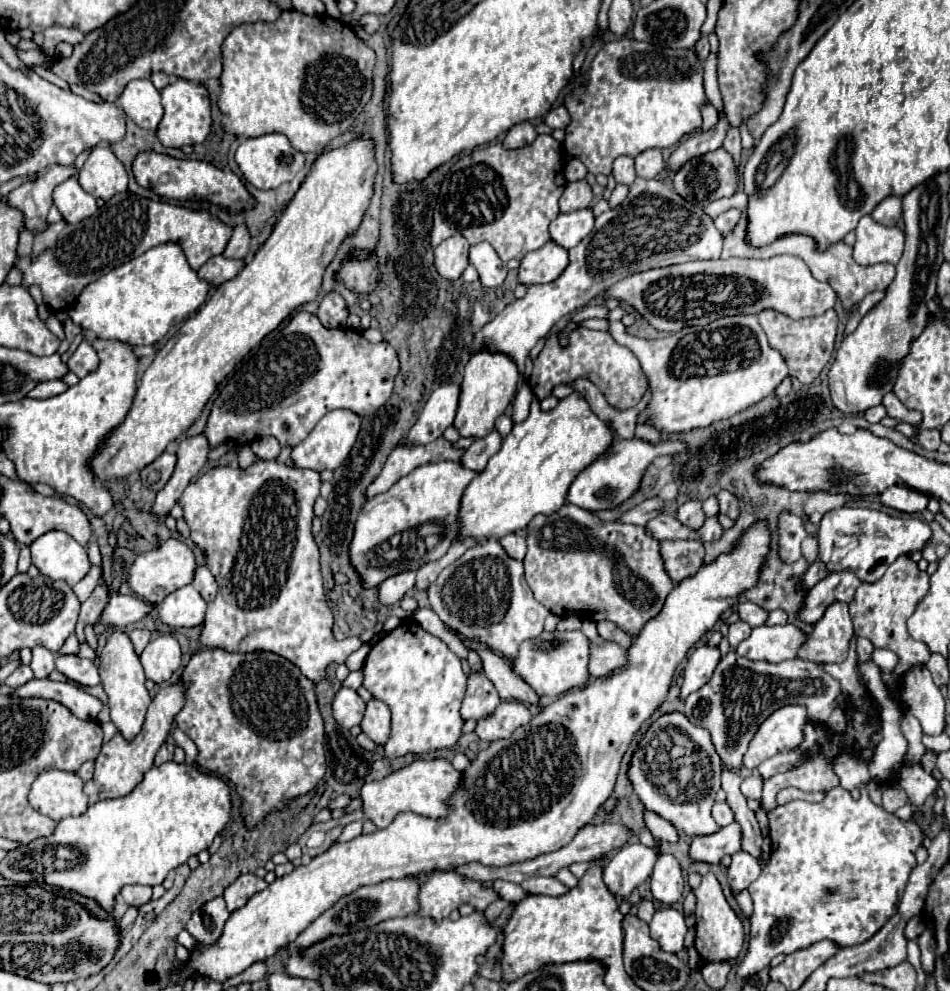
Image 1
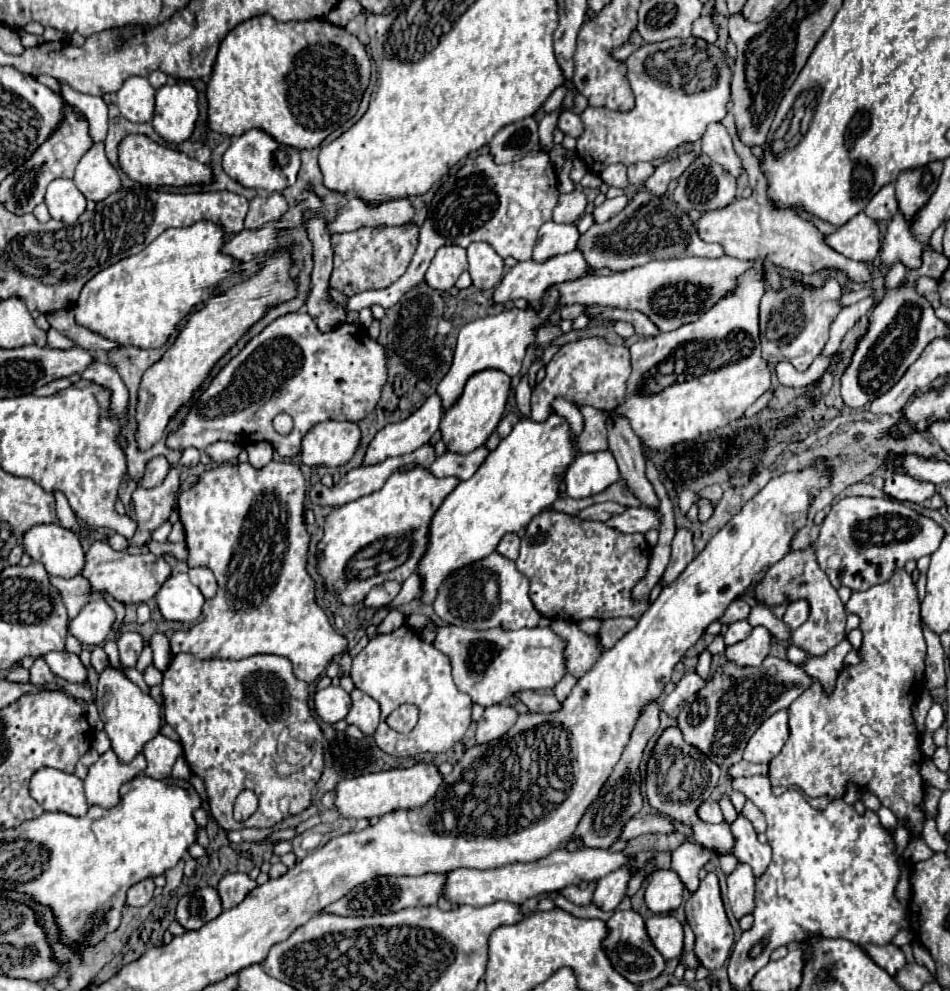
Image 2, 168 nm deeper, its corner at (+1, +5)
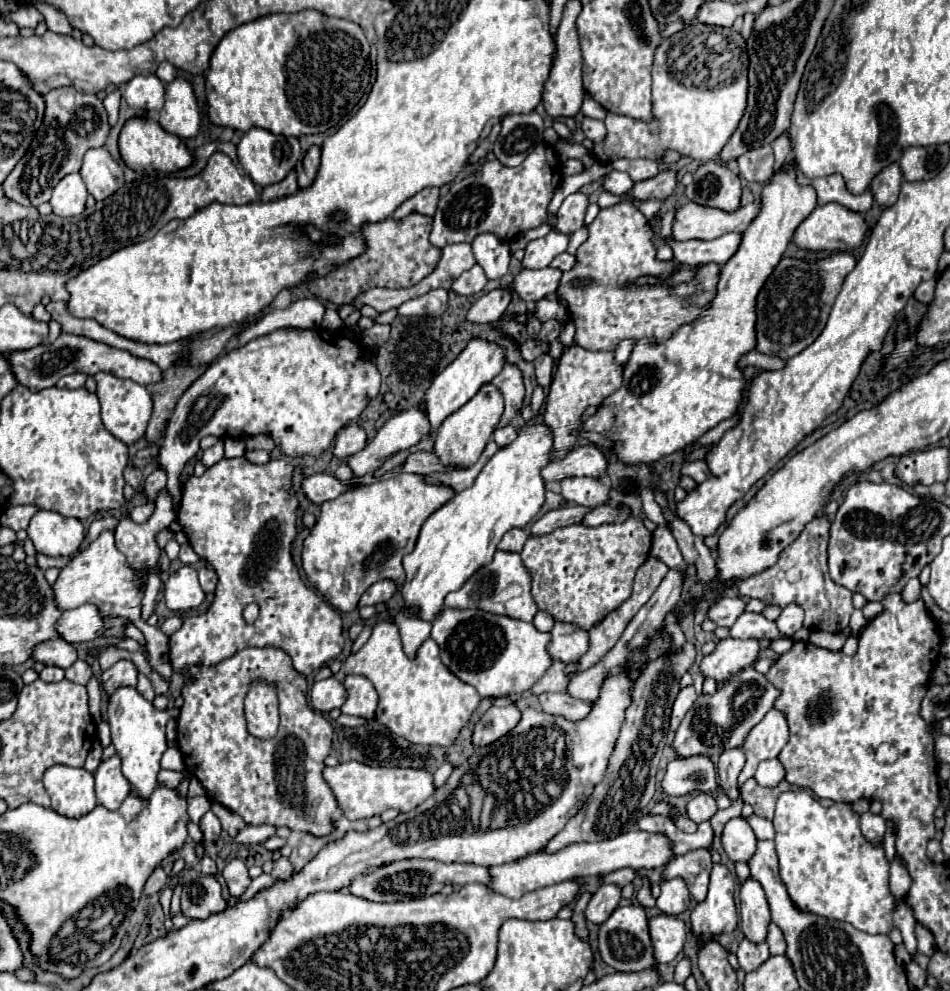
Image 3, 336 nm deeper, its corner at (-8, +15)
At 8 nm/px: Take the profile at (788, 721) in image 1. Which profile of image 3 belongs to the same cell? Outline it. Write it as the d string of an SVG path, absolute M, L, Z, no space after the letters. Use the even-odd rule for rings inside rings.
M769 710L765 718L755 724L743 740L743 752L747 756L745 768L757 768L767 758L777 758L789 740L787 720L779 710Z

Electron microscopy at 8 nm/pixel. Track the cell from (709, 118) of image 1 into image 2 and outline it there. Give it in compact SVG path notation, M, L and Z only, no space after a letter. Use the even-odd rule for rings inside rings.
M714 122L708 126L708 130L702 138L702 154L710 156L714 162L718 162L734 178L738 178L744 170L740 158L736 156L734 148L732 148L732 140L720 122Z

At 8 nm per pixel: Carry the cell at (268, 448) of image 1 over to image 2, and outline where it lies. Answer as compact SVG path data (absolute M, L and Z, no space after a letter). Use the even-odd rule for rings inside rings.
M254 442L254 444L246 446L246 452L250 456L250 464L254 468L262 468L262 466L266 466L272 460L274 448L272 448L270 442Z

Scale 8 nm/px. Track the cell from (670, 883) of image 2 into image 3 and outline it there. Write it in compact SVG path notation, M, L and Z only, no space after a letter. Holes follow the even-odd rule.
M667 880L661 884L661 896L657 898L657 908L663 914L679 916L681 912L685 912L689 902L691 902L691 896L683 880Z

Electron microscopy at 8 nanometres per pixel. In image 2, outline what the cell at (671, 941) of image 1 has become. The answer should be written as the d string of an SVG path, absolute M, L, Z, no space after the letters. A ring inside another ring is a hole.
M654 914L646 920L648 936L652 938L654 946L662 952L666 960L678 958L682 954L682 924L672 914Z

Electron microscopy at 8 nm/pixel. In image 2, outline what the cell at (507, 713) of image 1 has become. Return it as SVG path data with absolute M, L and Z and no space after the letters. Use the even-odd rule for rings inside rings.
M496 704L484 710L484 716L478 722L476 730L476 742L490 742L494 738L504 736L516 722L518 712L510 704Z

